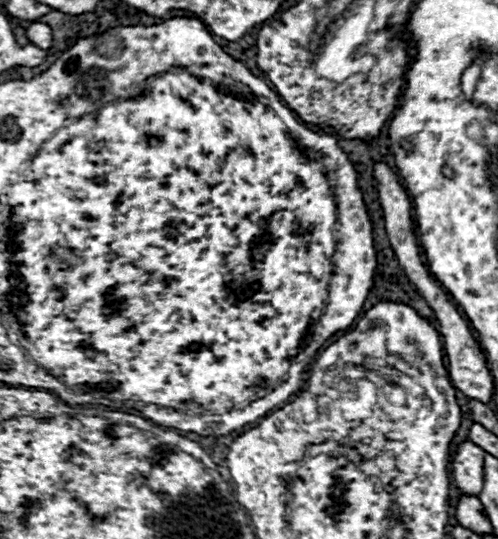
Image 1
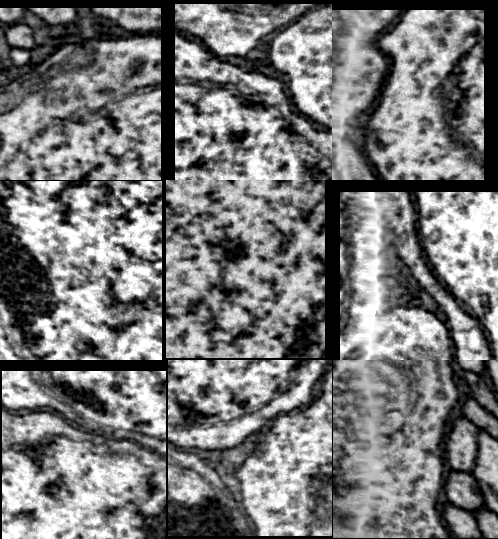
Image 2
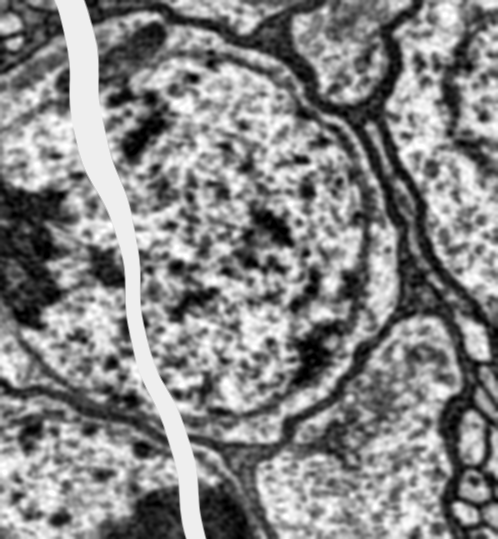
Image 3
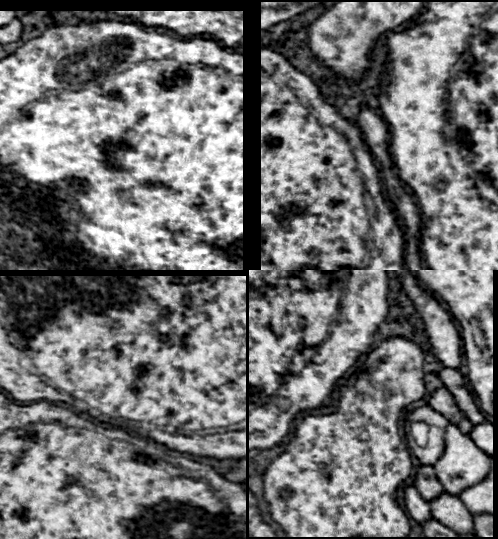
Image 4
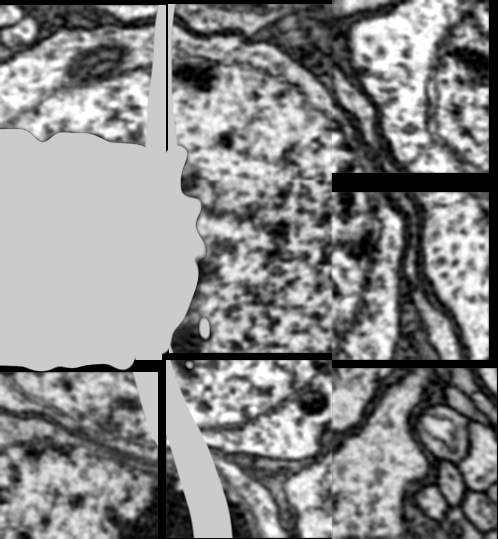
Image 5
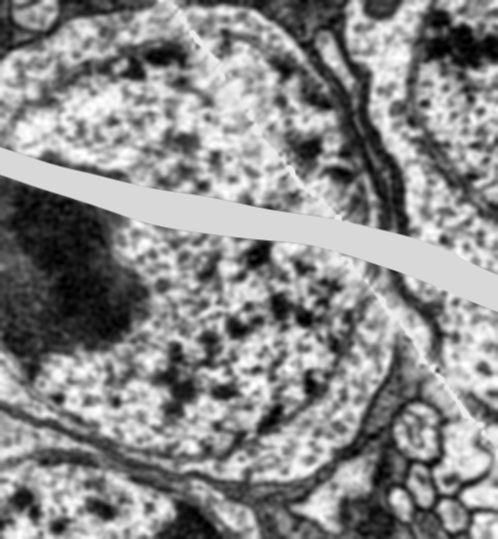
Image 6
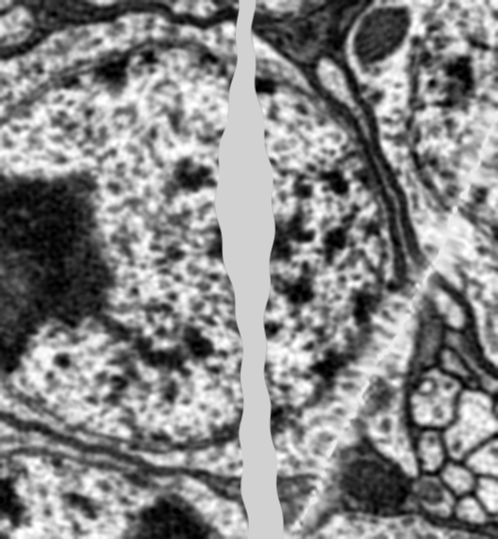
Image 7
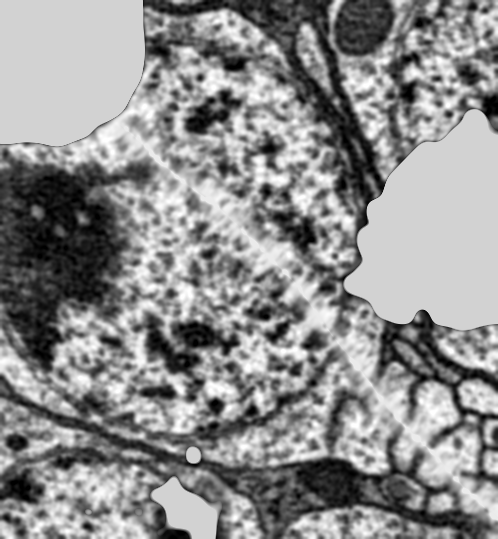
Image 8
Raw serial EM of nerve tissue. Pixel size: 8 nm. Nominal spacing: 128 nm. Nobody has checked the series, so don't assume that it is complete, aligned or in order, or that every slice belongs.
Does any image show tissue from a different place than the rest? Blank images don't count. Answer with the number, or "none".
none

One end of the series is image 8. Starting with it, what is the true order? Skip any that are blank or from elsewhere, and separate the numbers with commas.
8, 7, 6, 5, 4, 3, 2, 1

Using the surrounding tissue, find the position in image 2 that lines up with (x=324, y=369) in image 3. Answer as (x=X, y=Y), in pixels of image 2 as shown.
(x=315, y=367)

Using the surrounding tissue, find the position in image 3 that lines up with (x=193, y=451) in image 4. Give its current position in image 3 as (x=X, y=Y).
(x=205, y=440)

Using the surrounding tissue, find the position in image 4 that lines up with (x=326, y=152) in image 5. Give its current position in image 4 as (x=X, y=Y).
(x=320, y=151)

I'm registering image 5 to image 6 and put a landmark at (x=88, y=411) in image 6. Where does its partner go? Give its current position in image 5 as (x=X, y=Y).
(x=70, y=404)

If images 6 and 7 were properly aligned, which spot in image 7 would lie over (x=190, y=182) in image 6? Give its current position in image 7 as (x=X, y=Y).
(x=153, y=201)

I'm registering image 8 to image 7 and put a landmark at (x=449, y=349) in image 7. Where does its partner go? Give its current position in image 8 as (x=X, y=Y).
(x=413, y=349)

